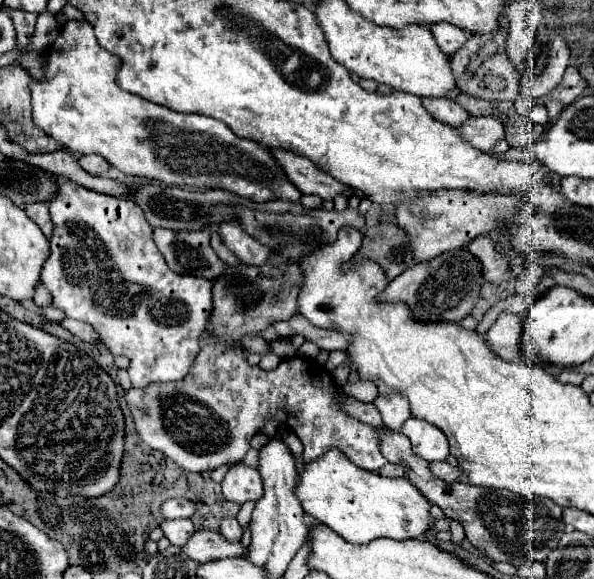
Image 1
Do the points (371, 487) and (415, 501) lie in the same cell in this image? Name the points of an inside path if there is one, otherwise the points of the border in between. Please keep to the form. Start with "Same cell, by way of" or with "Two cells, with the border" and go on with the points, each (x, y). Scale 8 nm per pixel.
Same cell, by way of (395, 492)

